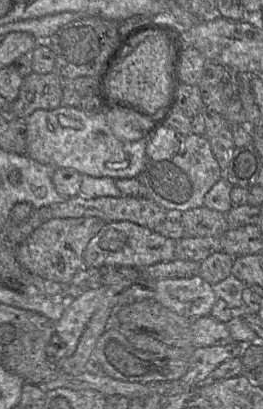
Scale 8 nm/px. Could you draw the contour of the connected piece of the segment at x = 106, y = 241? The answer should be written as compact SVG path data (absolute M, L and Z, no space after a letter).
M129 221L107 222L92 238L83 254L83 268L136 267L144 268L159 262L176 260L177 240L167 238L154 229Z

